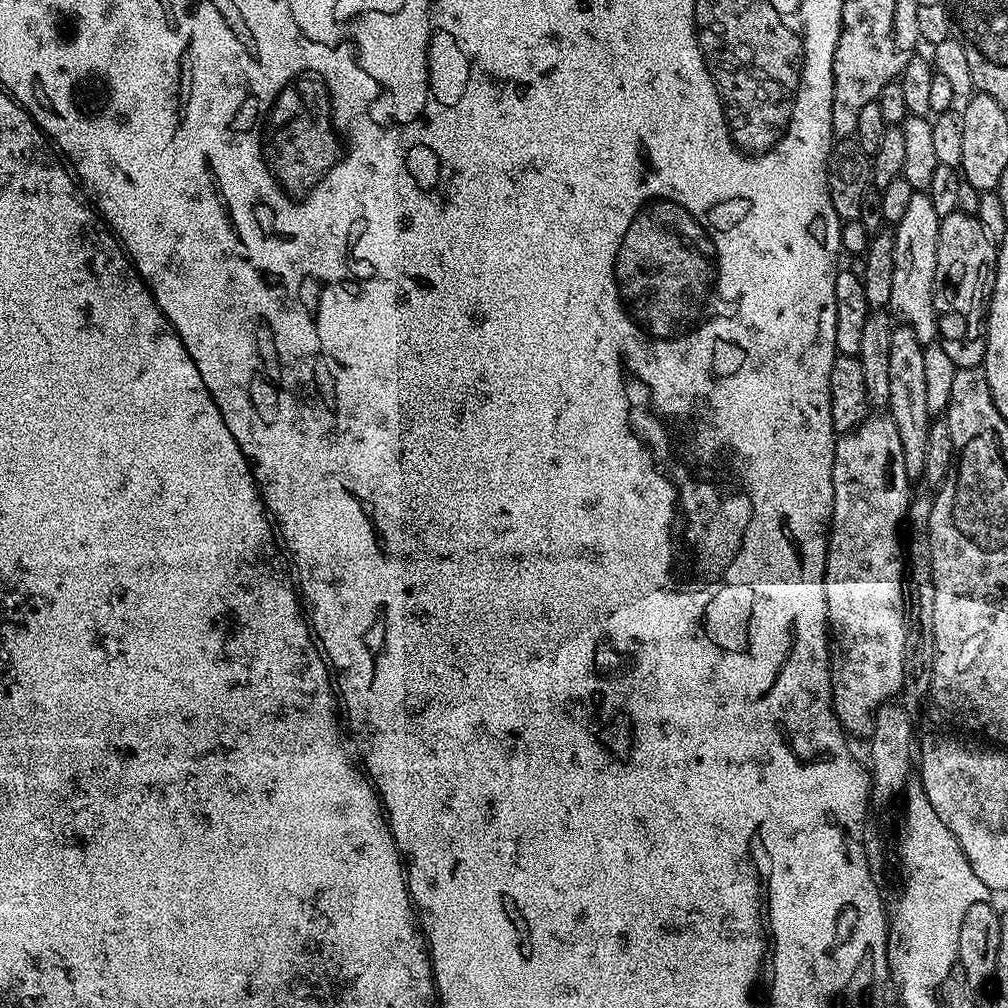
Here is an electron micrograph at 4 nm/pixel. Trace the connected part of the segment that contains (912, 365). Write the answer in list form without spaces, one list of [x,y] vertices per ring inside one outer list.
[[[905,324],[893,327],[889,353],[889,399],[887,413],[897,427],[901,439],[903,465],[909,481],[919,481],[924,474],[927,439],[932,413],[927,405],[926,373],[923,368],[924,347],[911,327]]]

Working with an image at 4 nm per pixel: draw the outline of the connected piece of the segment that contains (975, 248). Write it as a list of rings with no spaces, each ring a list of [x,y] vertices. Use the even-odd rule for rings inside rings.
[[[959,211],[943,217],[938,230],[938,262],[934,274],[934,306],[938,343],[957,368],[978,368],[984,363],[988,341],[988,302],[996,281],[997,245],[986,238],[976,220]]]

